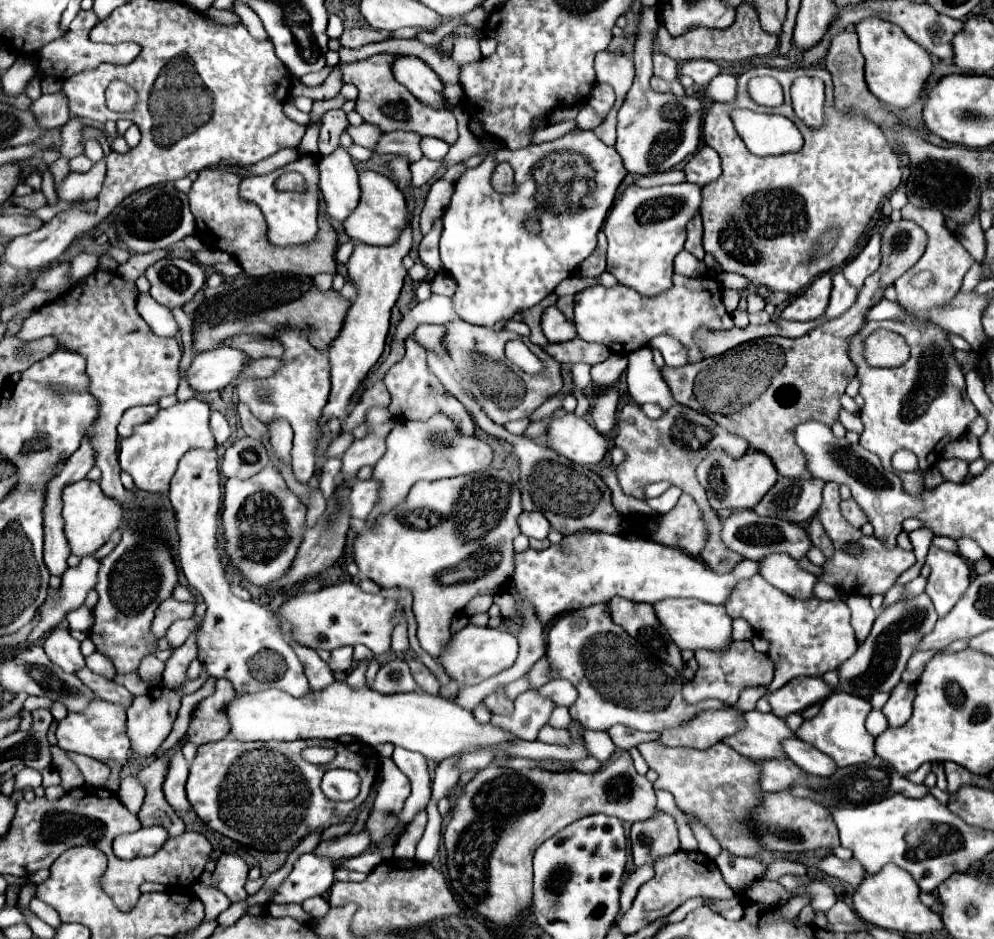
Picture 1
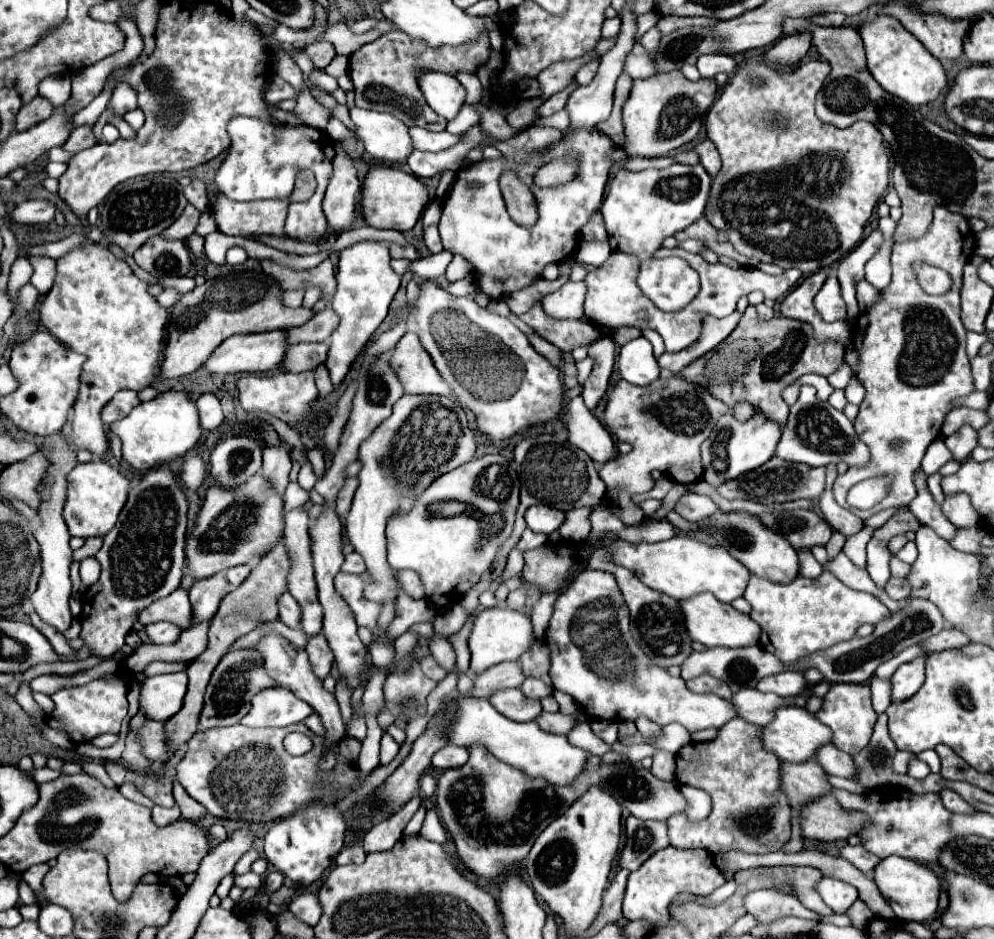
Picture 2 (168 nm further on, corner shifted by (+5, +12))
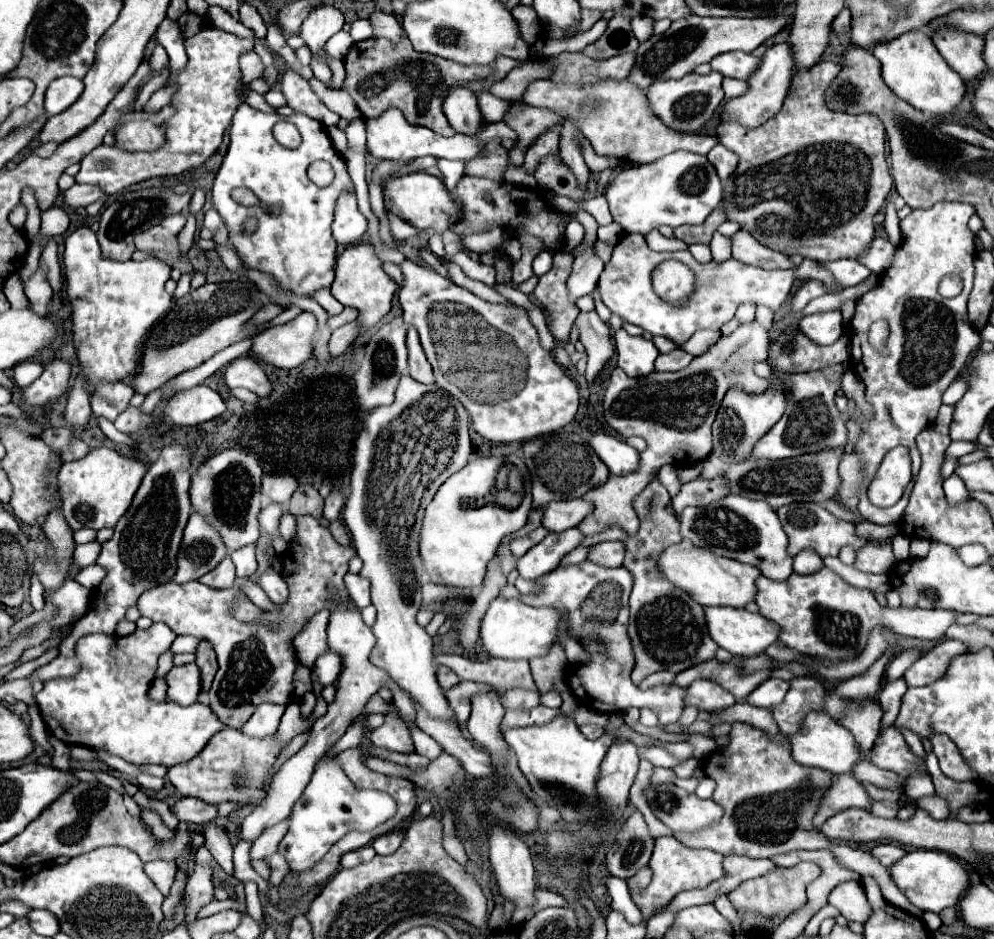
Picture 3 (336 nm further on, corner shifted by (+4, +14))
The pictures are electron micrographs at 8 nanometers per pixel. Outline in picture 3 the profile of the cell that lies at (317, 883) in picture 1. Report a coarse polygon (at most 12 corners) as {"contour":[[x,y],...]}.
{"contour":[[329,748],[277,850],[311,870],[349,830],[389,820],[395,800],[357,790]]}

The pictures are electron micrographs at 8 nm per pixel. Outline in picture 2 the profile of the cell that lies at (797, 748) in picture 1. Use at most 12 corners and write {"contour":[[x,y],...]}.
{"contour":[[836,746],[820,748],[816,760],[828,774],[854,780],[852,756]]}

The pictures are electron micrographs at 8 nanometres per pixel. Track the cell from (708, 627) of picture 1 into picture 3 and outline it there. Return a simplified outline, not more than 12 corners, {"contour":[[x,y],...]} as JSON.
{"contour":[[705,606],[709,636],[735,656],[755,656],[779,626],[743,608]]}

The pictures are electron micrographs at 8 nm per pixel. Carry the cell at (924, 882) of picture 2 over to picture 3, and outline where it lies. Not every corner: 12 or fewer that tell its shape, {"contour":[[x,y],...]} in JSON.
{"contour":[[907,852],[891,878],[919,910],[953,908],[965,868],[945,852]]}

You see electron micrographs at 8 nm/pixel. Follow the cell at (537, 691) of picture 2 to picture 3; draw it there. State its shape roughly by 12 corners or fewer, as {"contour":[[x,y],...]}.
{"contour":[[507,690],[505,708],[531,710],[539,704],[537,690]]}

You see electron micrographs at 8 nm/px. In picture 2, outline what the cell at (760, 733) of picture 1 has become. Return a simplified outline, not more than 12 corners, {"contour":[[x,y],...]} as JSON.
{"contour":[[780,708],[762,742],[782,762],[806,762],[832,732],[806,708]]}

